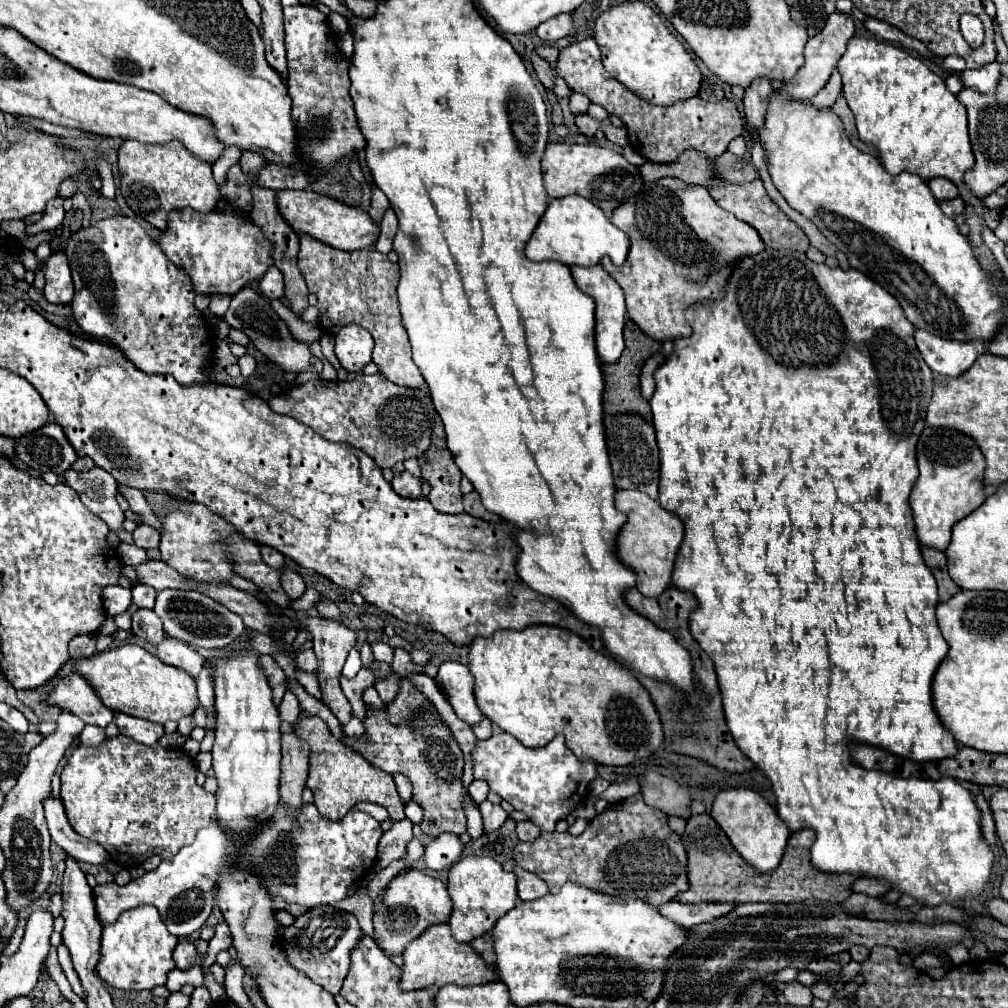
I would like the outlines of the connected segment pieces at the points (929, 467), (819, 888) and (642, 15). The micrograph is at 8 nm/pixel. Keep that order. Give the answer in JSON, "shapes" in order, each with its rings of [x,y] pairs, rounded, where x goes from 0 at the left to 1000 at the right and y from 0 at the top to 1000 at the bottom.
{"shapes":[[[[918,424],[910,439],[910,459],[914,469],[902,495],[910,521],[908,527],[914,541],[938,547],[943,537],[943,523],[977,497],[977,453],[961,432],[938,424]]],[[[688,809],[682,814],[682,822],[676,830],[684,848],[684,884],[672,888],[676,896],[785,896],[799,892],[814,894],[838,894],[846,882],[846,874],[852,868],[826,868],[811,864],[803,852],[803,840],[807,838],[807,822],[795,822],[785,826],[783,840],[771,862],[753,866],[729,844],[717,822],[705,813],[705,809]]],[[[618,1],[598,11],[588,29],[598,66],[606,76],[650,104],[666,104],[693,92],[695,72],[676,41],[638,1]]]]}

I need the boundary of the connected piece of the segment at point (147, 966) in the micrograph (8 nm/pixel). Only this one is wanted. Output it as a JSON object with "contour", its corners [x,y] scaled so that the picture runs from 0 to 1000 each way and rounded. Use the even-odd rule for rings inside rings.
{"contour":[[[140,898],[134,902],[126,902],[114,916],[102,920],[96,965],[110,979],[148,983],[156,977],[164,977],[166,965],[174,959],[170,949],[174,938],[176,930],[166,924],[154,900]]]}

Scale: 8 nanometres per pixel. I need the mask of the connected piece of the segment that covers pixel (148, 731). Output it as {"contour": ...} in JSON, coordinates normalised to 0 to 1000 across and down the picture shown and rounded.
{"contour":[[[114,707],[114,717],[116,717],[120,729],[126,729],[142,739],[154,739],[164,729],[162,719],[144,715],[144,713],[136,713],[130,709],[122,709],[122,707]]]}

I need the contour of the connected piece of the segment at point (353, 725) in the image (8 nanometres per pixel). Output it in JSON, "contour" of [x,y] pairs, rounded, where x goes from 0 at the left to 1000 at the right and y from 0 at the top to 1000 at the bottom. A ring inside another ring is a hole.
{"contour":[[[350,711],[344,719],[340,719],[340,726],[347,731],[356,731],[360,729],[361,725],[360,717],[354,711]]]}

